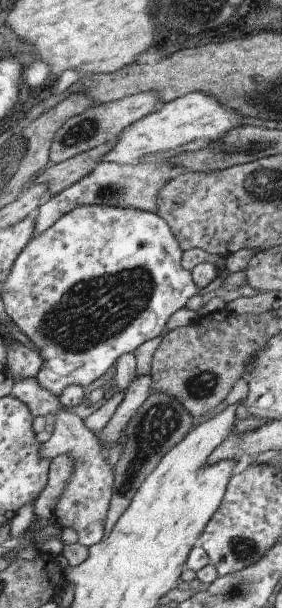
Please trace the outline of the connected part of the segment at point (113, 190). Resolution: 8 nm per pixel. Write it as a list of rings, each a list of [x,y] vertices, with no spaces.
[[[158,161],[148,164],[120,164],[118,162],[102,162],[76,185],[64,190],[45,203],[37,213],[35,237],[46,233],[68,213],[82,206],[94,204],[110,204],[117,206],[136,206],[143,210],[154,212],[158,210],[158,195],[170,181],[180,173],[176,162]]]

